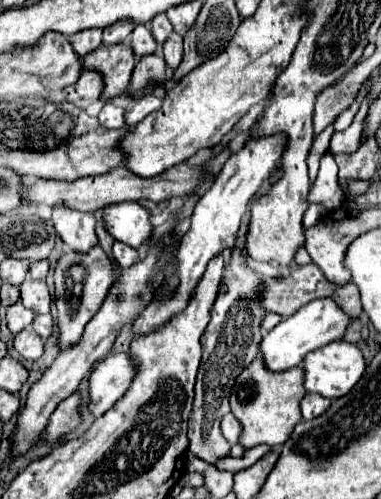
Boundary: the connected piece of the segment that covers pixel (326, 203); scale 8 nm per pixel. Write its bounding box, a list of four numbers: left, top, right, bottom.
[309,151,345,211]

